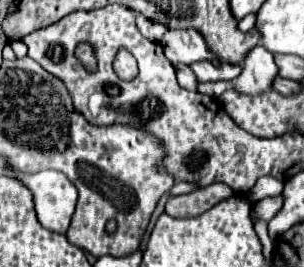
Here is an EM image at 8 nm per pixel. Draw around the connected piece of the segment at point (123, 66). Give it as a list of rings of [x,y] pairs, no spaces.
[[[121,50],[115,58],[115,72],[121,80],[131,80],[137,76],[137,61],[131,54]]]

